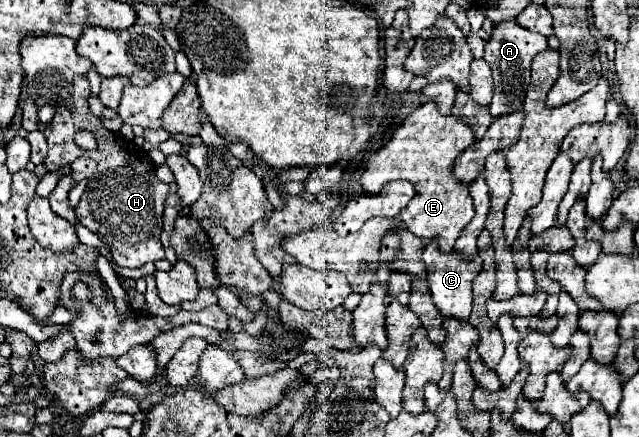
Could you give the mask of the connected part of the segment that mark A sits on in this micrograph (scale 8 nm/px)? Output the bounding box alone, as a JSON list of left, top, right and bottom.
[484,21,546,117]

